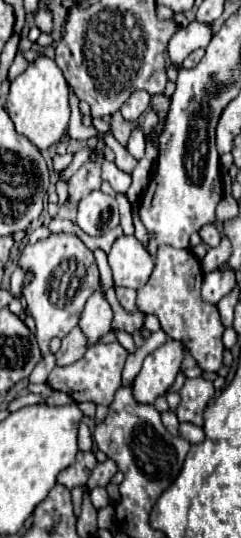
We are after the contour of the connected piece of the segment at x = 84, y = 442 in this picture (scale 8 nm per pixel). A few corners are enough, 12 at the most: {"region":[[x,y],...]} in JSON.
{"region":[[85,423],[79,427],[79,449],[91,451],[89,427]]}

